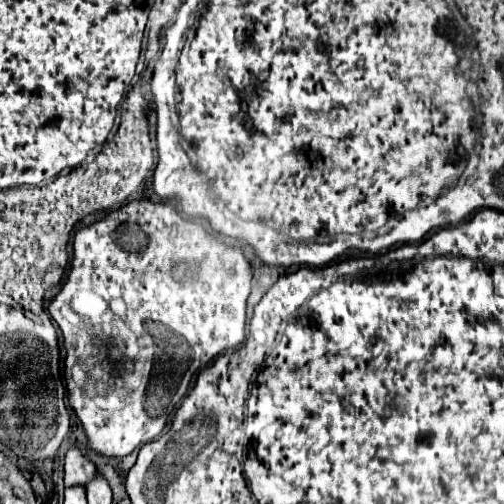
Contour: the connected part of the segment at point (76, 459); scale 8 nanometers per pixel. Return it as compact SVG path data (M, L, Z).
M71 445L65 453L65 485L87 485L95 473L97 469L91 457L77 445Z

